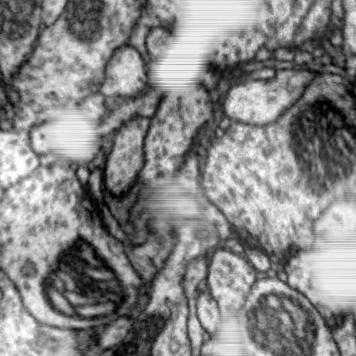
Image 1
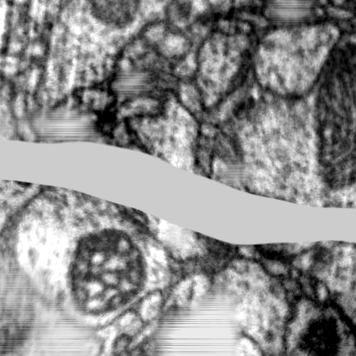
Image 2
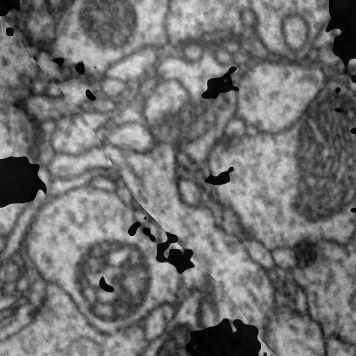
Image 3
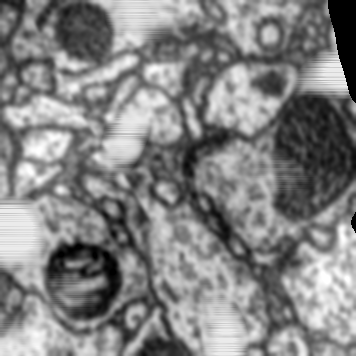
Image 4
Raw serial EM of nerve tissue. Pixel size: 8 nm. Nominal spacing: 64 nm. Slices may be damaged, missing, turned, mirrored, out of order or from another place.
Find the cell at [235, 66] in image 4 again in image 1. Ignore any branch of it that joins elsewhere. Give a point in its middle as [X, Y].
[262, 101]

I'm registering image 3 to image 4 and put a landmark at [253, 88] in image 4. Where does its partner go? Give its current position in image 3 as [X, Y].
[276, 87]

